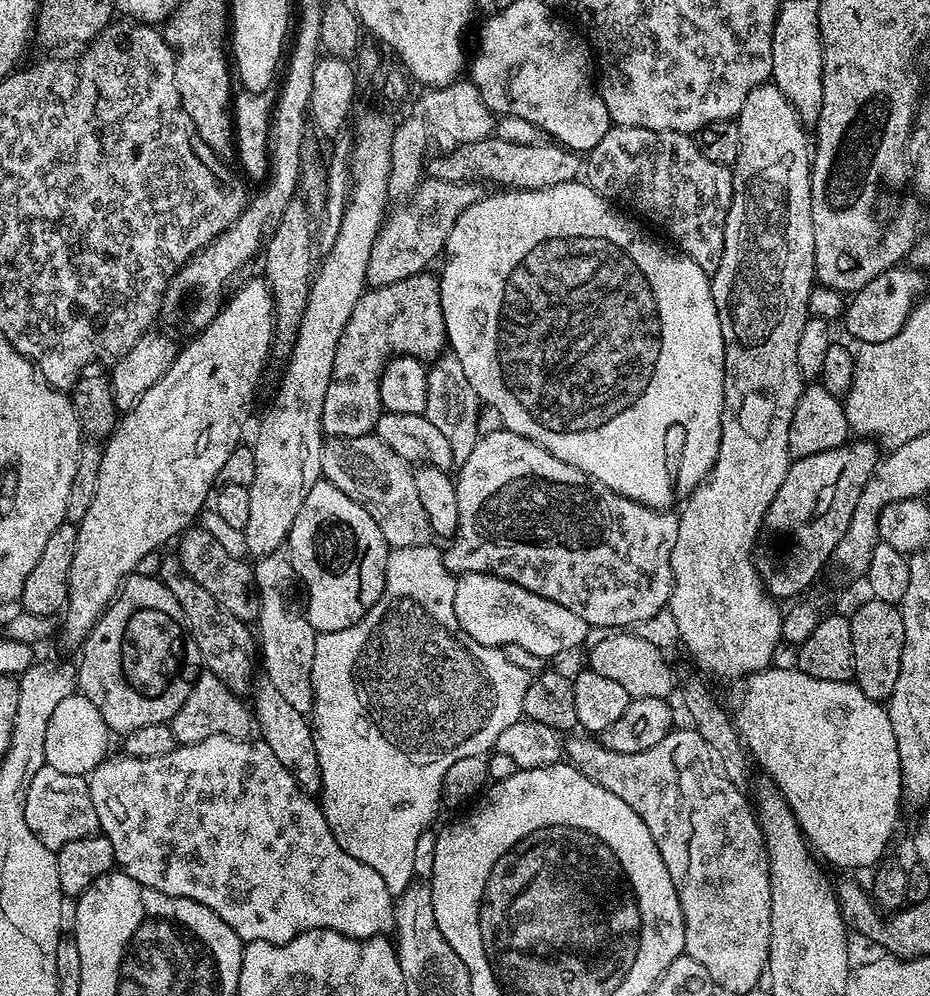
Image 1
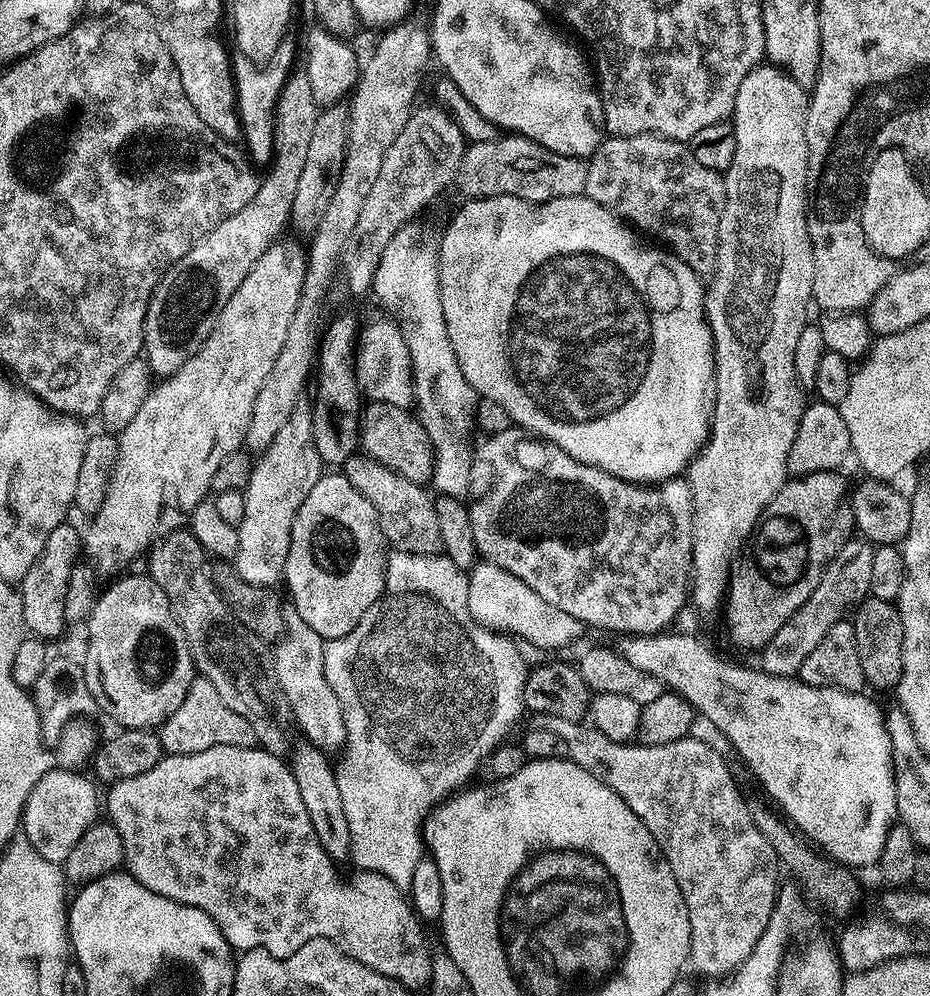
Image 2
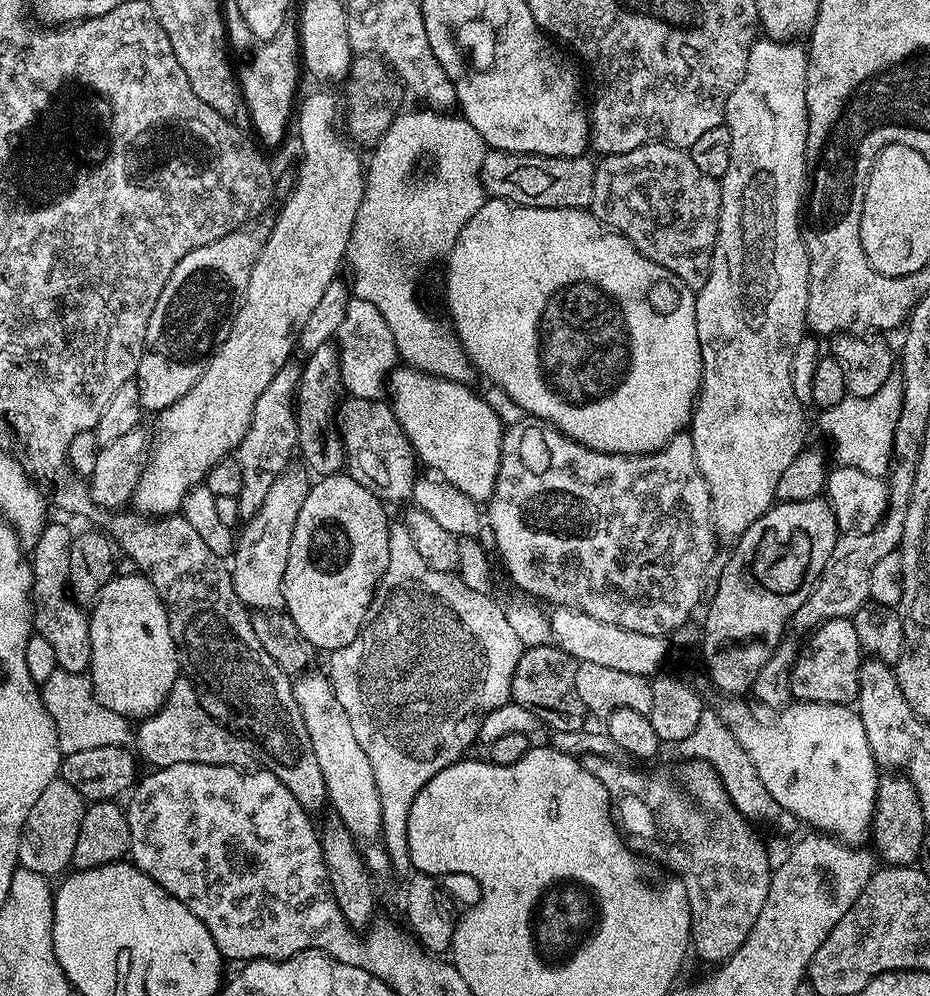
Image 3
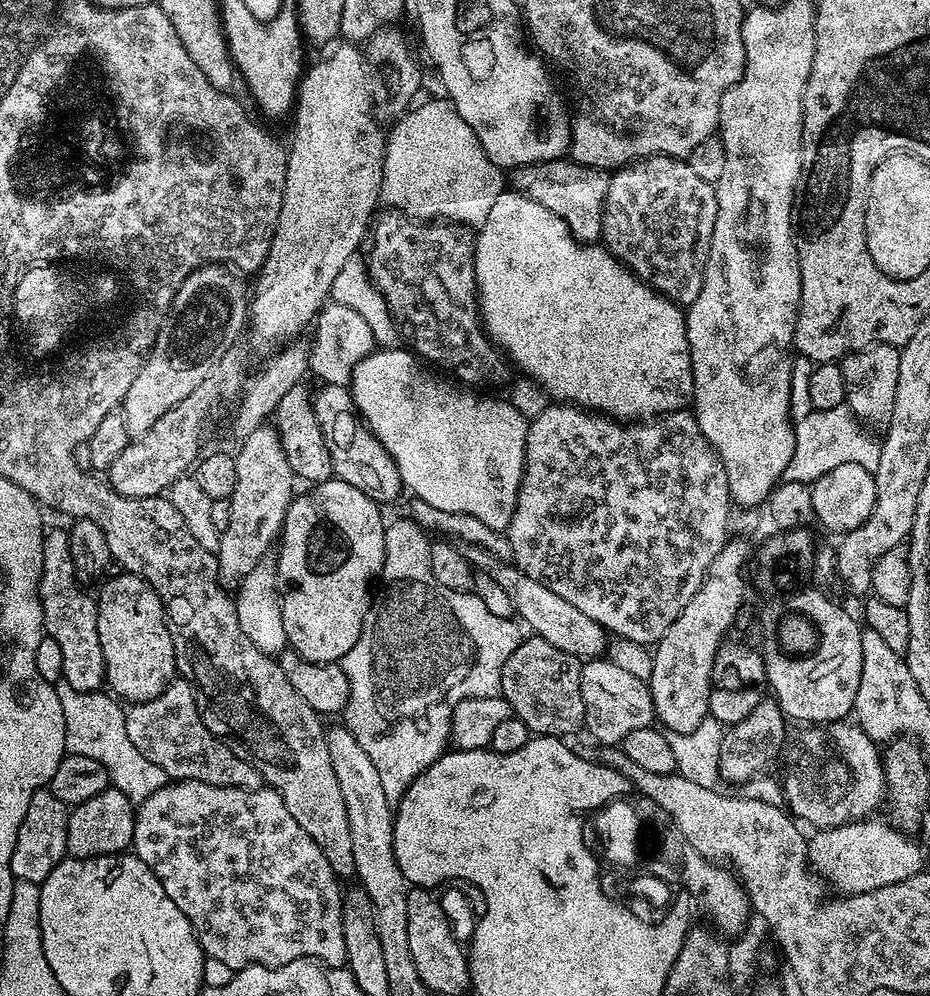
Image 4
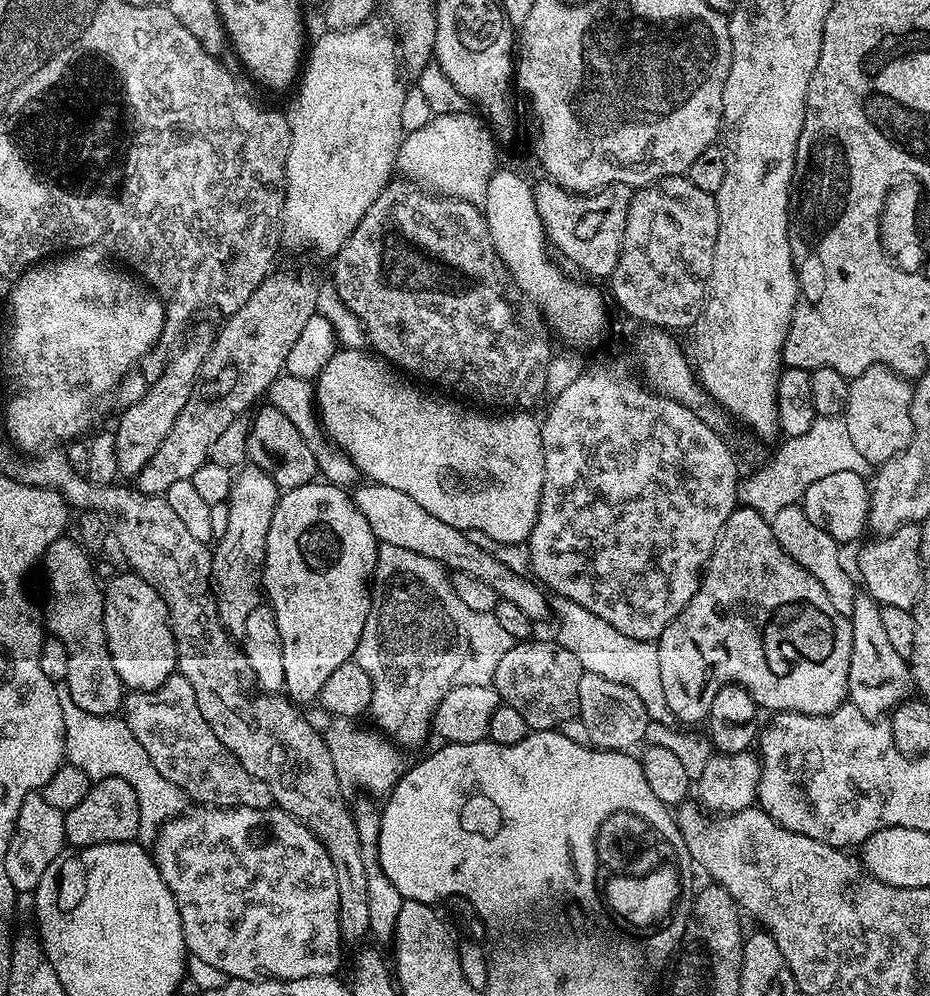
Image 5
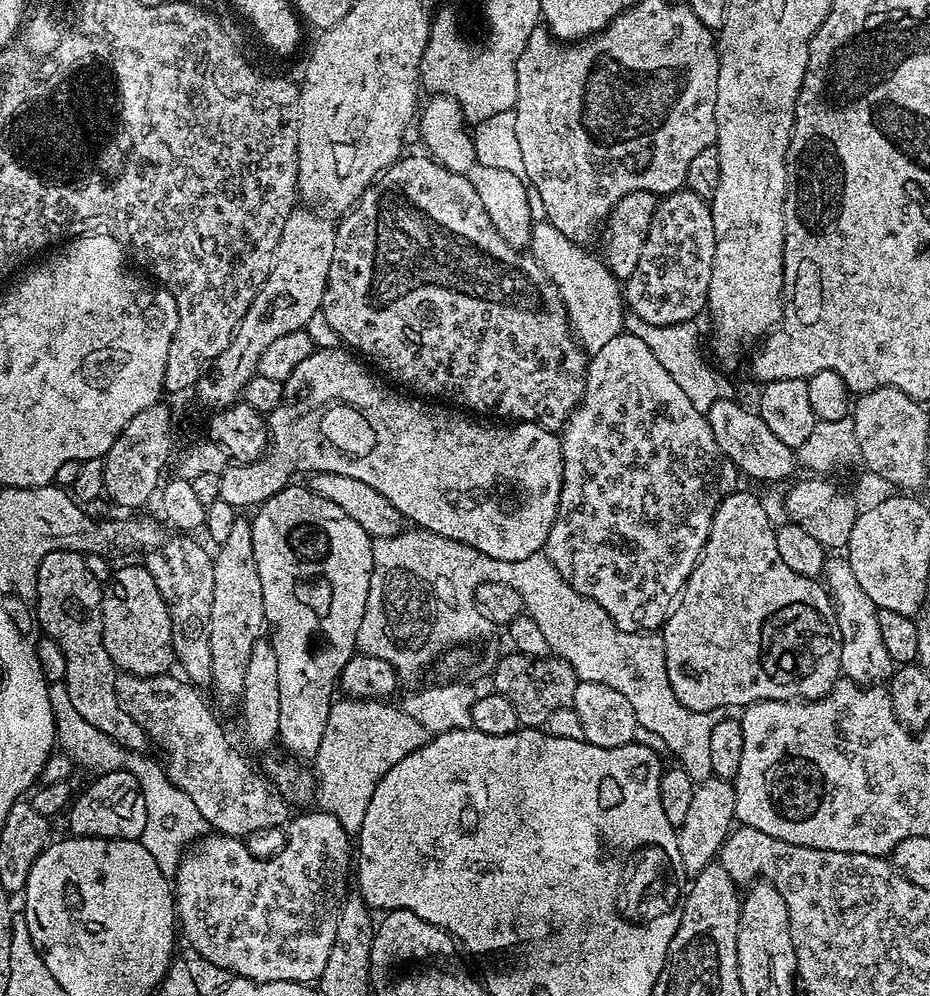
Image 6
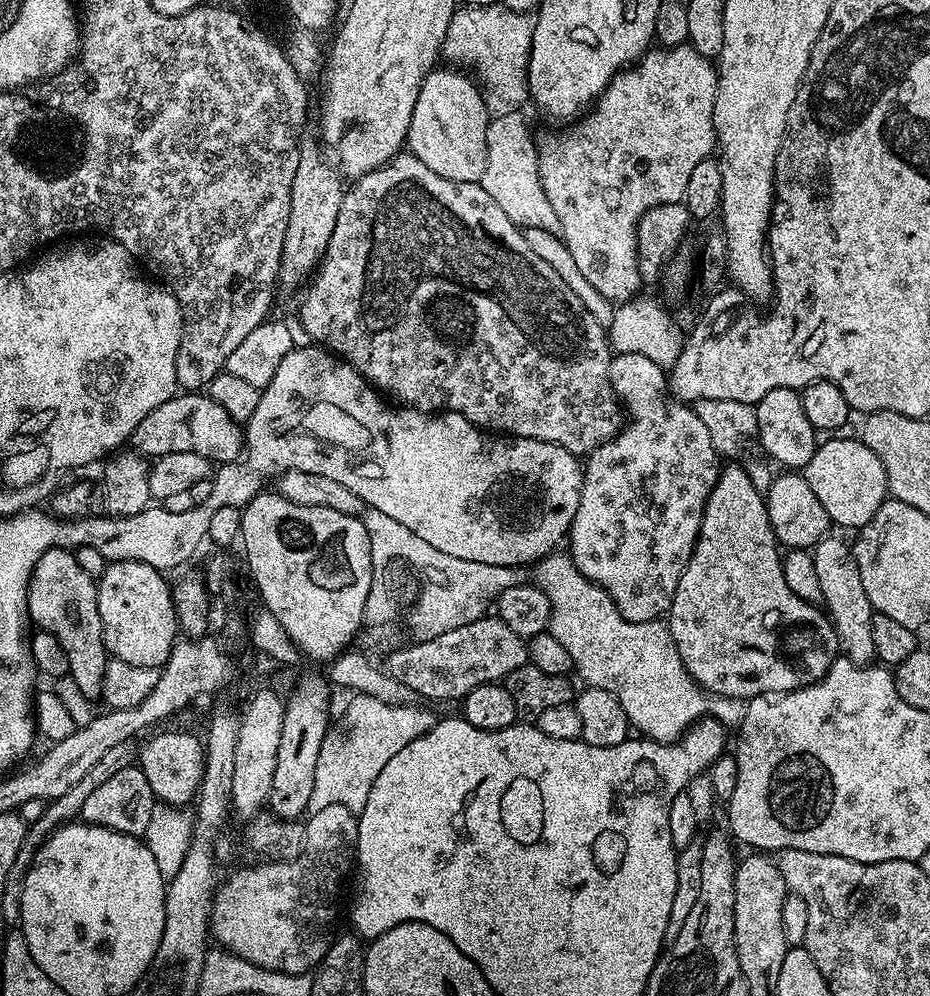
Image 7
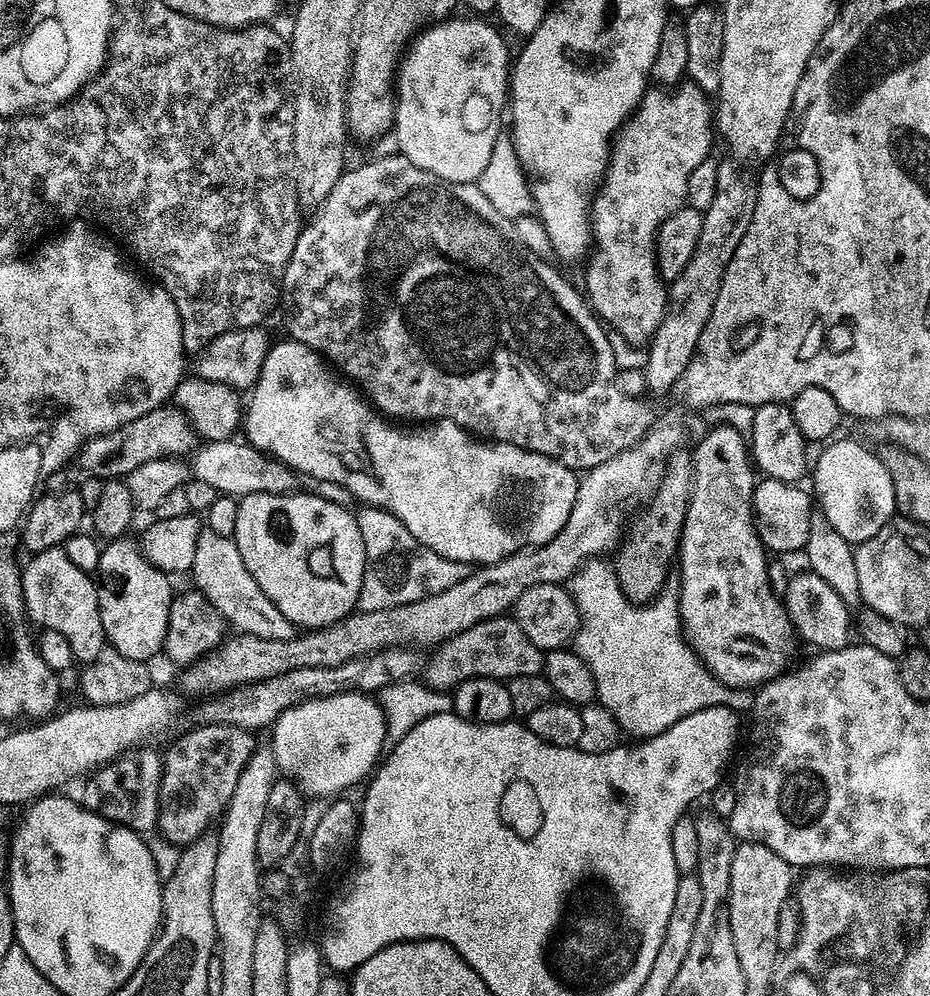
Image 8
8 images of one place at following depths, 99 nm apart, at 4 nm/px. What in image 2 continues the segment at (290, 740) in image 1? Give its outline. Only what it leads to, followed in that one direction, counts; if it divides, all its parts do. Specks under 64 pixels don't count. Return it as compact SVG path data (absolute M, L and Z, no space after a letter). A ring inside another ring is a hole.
M300 742L291 749L290 767L294 774L294 782L298 782L298 794L302 794L302 802L306 805L306 814L310 817L310 826L314 826L314 834L318 834L318 842L322 850L334 862L347 861L351 857L350 830L346 826L346 814L342 811L342 794L338 794L338 782L332 766L321 749L307 742Z

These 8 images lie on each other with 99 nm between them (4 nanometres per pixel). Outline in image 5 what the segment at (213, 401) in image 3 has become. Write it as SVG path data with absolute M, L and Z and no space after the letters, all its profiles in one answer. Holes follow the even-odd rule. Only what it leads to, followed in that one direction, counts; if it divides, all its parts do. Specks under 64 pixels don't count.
M373 18L341 32L325 31L323 33L325 36L318 37L316 45L313 48L311 45L310 51L307 53L306 63L303 65L298 87L295 89L295 92L297 91L296 101L293 102L292 112L290 111L288 116L290 154L286 158L284 209L280 219L280 234L285 249L313 248L320 256L336 257L342 250L346 238L350 238L350 234L354 234L354 226L358 226L358 222L362 222L362 214L366 214L366 210L370 210L370 205L374 202L374 198L378 198L378 194L382 194L382 190L391 182L394 178L394 173L397 171L396 159L400 153L400 143L403 142L406 135L404 120L400 117L404 112L404 84L400 81L402 61L398 55L398 41L393 29L383 19L381 20Z

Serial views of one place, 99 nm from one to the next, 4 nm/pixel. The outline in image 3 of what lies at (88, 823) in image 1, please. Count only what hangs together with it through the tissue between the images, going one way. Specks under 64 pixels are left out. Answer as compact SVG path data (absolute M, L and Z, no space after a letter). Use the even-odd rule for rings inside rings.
M61 778L52 780L50 786L46 786L46 790L38 794L38 802L34 802L30 814L26 814L18 846L19 867L34 870L34 874L42 874L49 878L67 873L72 862L74 846L78 843L78 830L82 826L85 807L86 801L77 790Z

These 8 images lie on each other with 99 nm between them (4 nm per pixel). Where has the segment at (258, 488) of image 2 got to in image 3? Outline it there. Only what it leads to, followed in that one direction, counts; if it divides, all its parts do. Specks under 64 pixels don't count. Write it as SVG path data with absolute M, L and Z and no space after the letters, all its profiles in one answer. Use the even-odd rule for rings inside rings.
M289 467L276 479L274 486L270 486L270 494L266 494L262 506L258 506L256 513L239 529L230 557L230 571L234 590L245 608L260 614L276 614L283 609L290 538L294 538L294 522L298 522L298 510L302 510L302 502L306 502L309 487L309 473Z

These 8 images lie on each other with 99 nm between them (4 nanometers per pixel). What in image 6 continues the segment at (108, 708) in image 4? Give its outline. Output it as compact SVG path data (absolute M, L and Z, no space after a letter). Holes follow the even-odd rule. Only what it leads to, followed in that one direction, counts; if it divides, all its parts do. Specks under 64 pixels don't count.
M53 683L48 689L50 694L50 706L54 710L54 722L56 723L56 739L59 747L72 758L77 765L89 768L92 774L106 772L129 772L138 778L142 786L142 798L146 798L146 830L142 830L139 842L150 850L154 862L158 862L158 870L166 877L175 877L180 859L184 853L205 835L206 825L202 814L198 814L198 806L190 802L190 794L178 790L172 779L168 777L165 765L159 759L151 760L148 754L132 752L129 748L121 748L114 738L102 734L74 706L68 704L70 694L64 696L66 686L61 683Z

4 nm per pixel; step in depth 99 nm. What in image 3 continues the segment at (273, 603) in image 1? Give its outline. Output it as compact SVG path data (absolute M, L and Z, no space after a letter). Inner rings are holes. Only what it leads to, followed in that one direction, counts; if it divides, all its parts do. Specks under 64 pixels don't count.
M324 674L308 675L301 675L293 683L292 689L298 710L302 710L302 720L306 722L306 734L310 734L314 758L318 758L318 766L322 769L328 804L336 811L333 813L344 823L346 830L350 830L358 850L364 855L368 871L373 877L380 878L390 872L390 861L388 853L384 851L382 810L374 782L374 770L370 770L370 760L366 758L362 746L358 746L358 738L354 738L350 718L346 718L346 710L342 710L342 702L338 702L331 680Z

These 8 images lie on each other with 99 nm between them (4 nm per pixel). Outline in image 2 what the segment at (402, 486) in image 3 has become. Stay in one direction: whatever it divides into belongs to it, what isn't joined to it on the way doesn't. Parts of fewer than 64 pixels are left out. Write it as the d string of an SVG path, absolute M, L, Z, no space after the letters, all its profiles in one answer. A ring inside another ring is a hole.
M368 402L360 413L360 443L363 455L397 472L410 482L423 485L432 479L436 450L426 430L409 409L390 406L386 402Z

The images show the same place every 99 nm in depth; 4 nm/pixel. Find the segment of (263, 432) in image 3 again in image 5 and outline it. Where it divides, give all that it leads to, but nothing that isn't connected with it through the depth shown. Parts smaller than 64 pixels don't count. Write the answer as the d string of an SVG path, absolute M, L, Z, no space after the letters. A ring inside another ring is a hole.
M244 466L235 473L226 501L230 514L226 534L219 536L211 549L212 582L218 618L233 638L243 637L250 610L261 603L266 534L270 534L270 518L274 518L274 510L281 495L281 489L276 487L274 478L270 478L270 474L261 468Z

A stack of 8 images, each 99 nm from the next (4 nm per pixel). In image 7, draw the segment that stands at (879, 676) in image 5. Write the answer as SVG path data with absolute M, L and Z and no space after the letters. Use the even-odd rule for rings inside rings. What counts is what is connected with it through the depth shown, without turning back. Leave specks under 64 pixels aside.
M829 534L811 549L814 574L818 574L818 586L822 590L822 604L836 632L839 651L854 664L870 664L876 660L874 637L870 622L872 607L862 587L862 574L858 574L855 551L835 534Z

